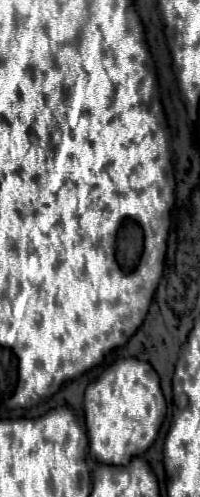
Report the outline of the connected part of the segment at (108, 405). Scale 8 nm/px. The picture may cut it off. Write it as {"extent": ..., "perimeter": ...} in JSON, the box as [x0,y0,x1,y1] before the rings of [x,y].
{"extent":[85,358,167,464],"perimeter":[[[127,358],[113,364],[85,390],[85,426],[93,458],[103,464],[129,464],[133,456],[143,454],[153,444],[165,412],[167,402],[161,392],[159,374],[149,362]]]}

